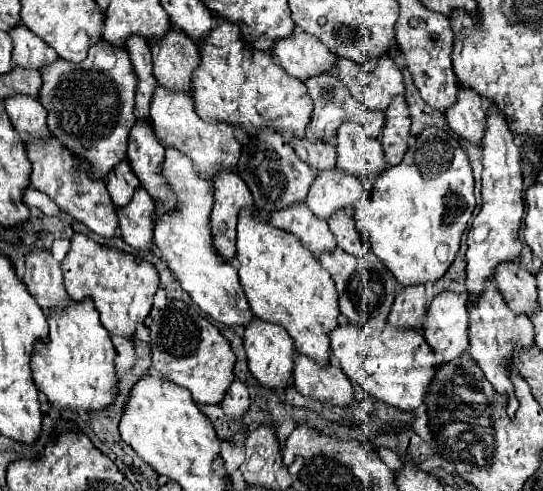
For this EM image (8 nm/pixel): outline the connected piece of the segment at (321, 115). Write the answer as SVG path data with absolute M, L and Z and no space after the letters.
M321 74L321 76L313 76L313 78L307 78L305 80L305 86L307 86L307 92L313 100L313 118L311 118L311 132L317 140L321 142L335 142L337 144L337 128L343 124L343 122L357 122L365 128L367 136L369 138L379 138L381 130L383 130L383 122L385 122L385 116L383 112L369 112L363 104L355 102L349 94L349 90L341 84L341 80L335 76L335 74Z

